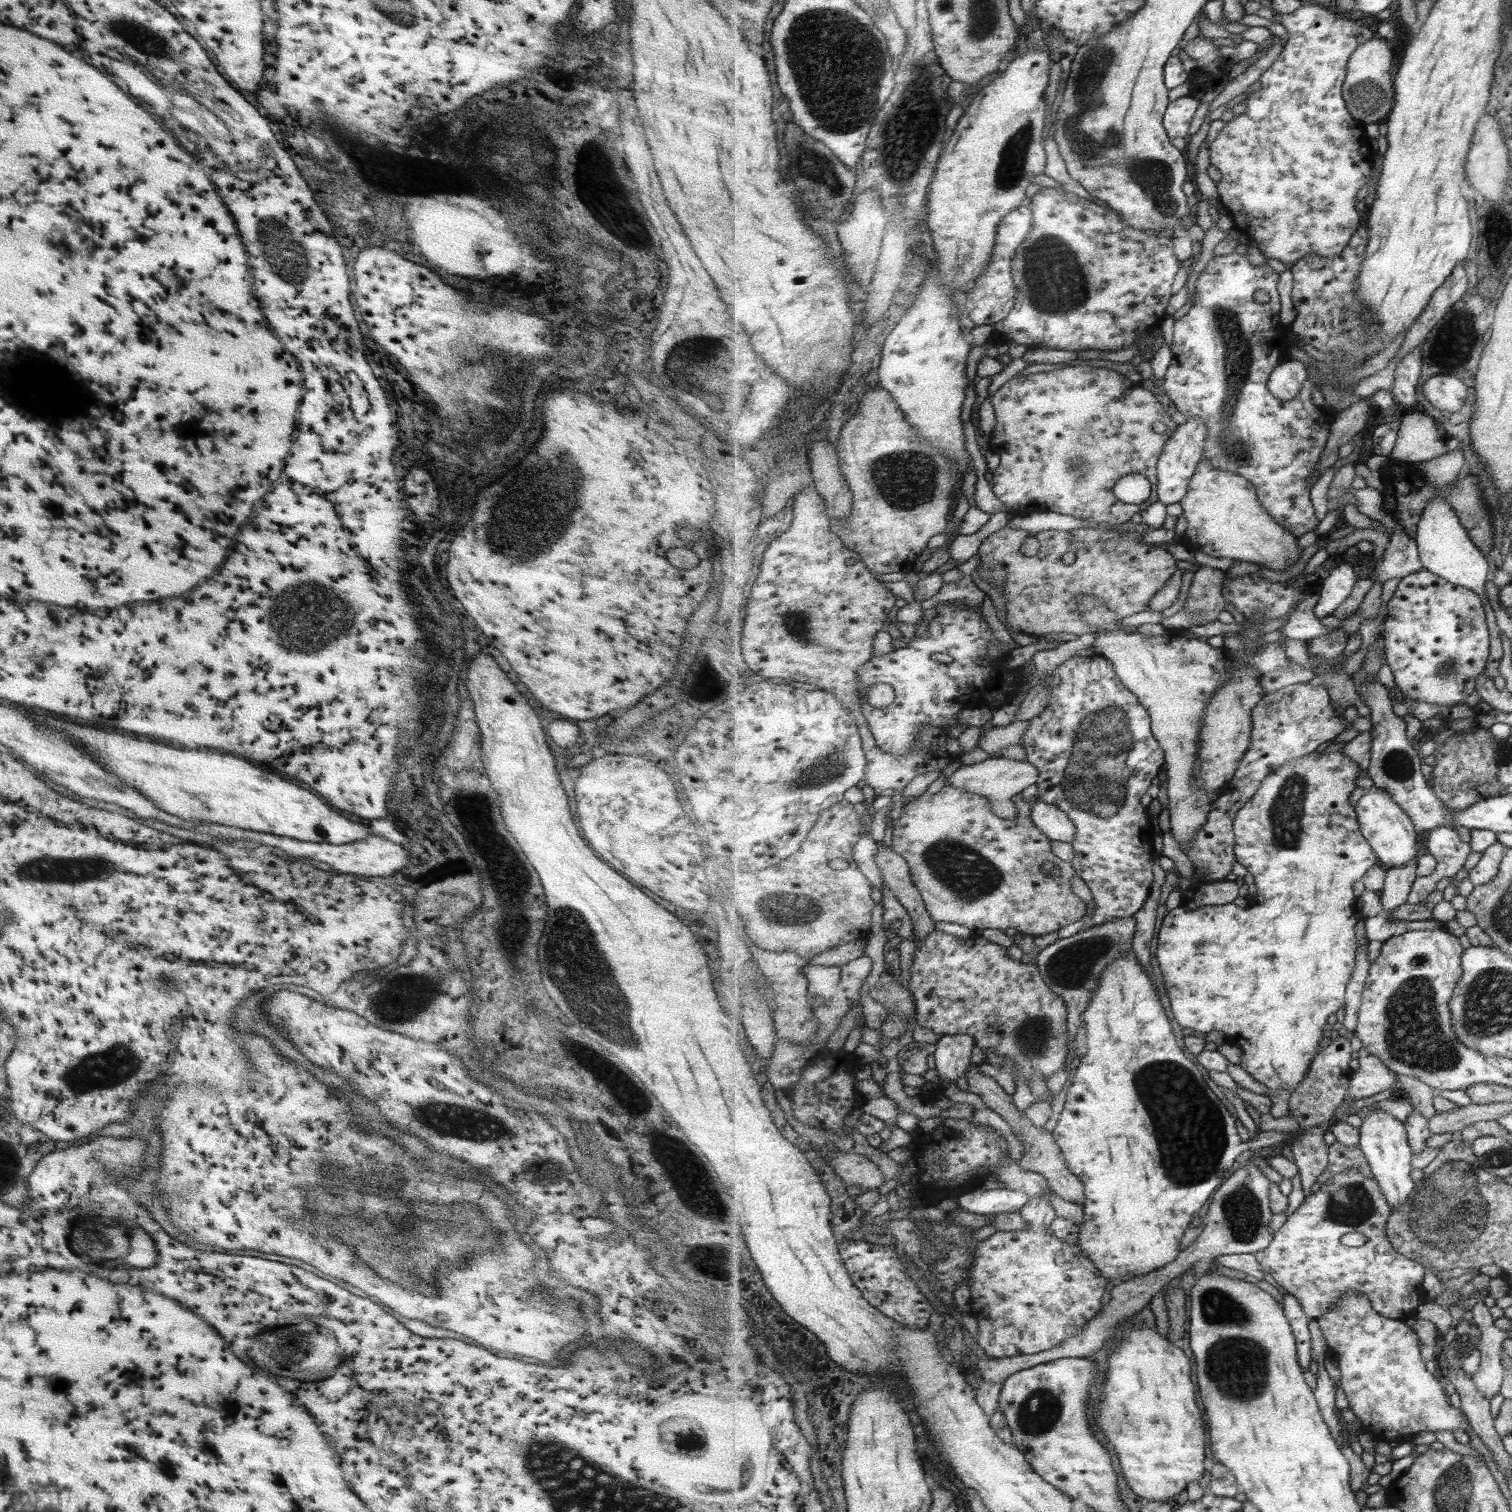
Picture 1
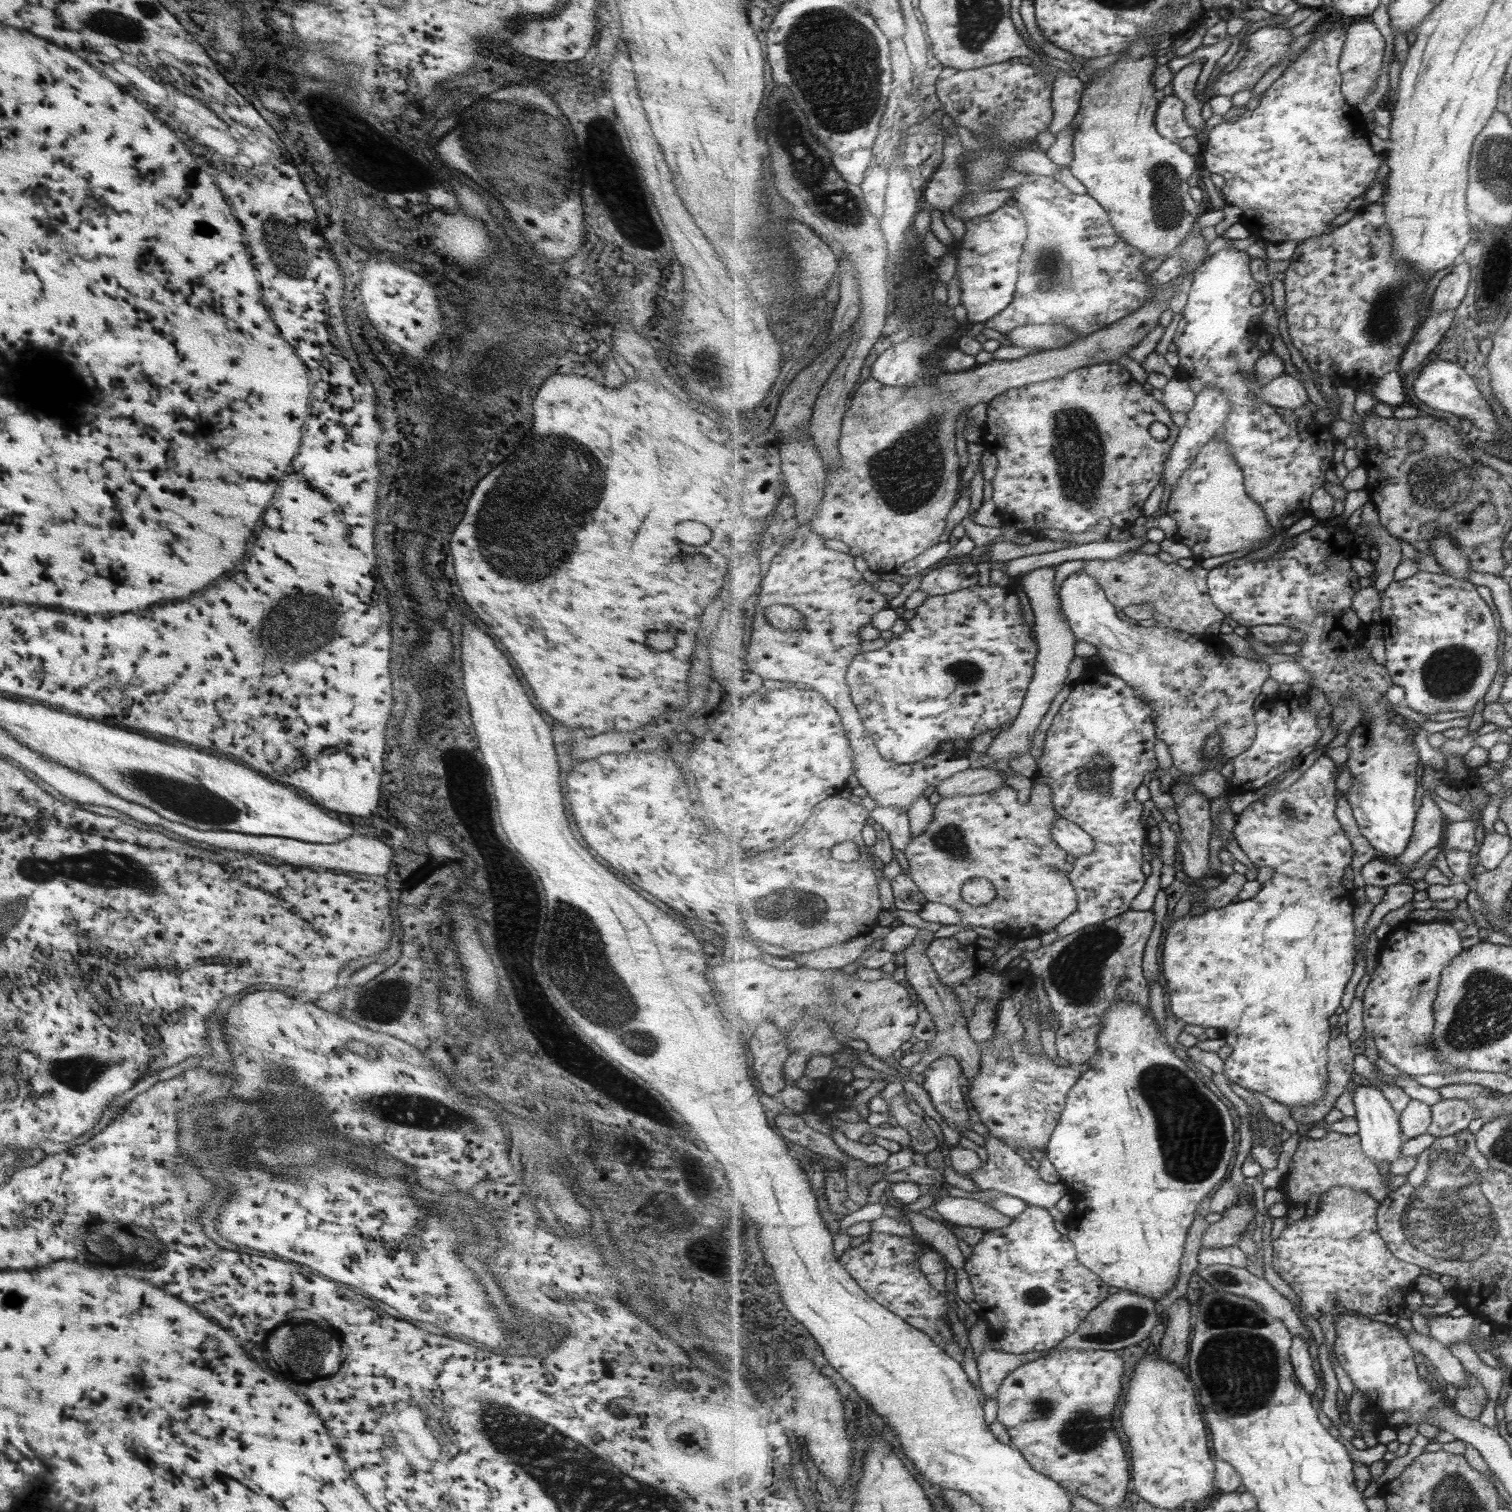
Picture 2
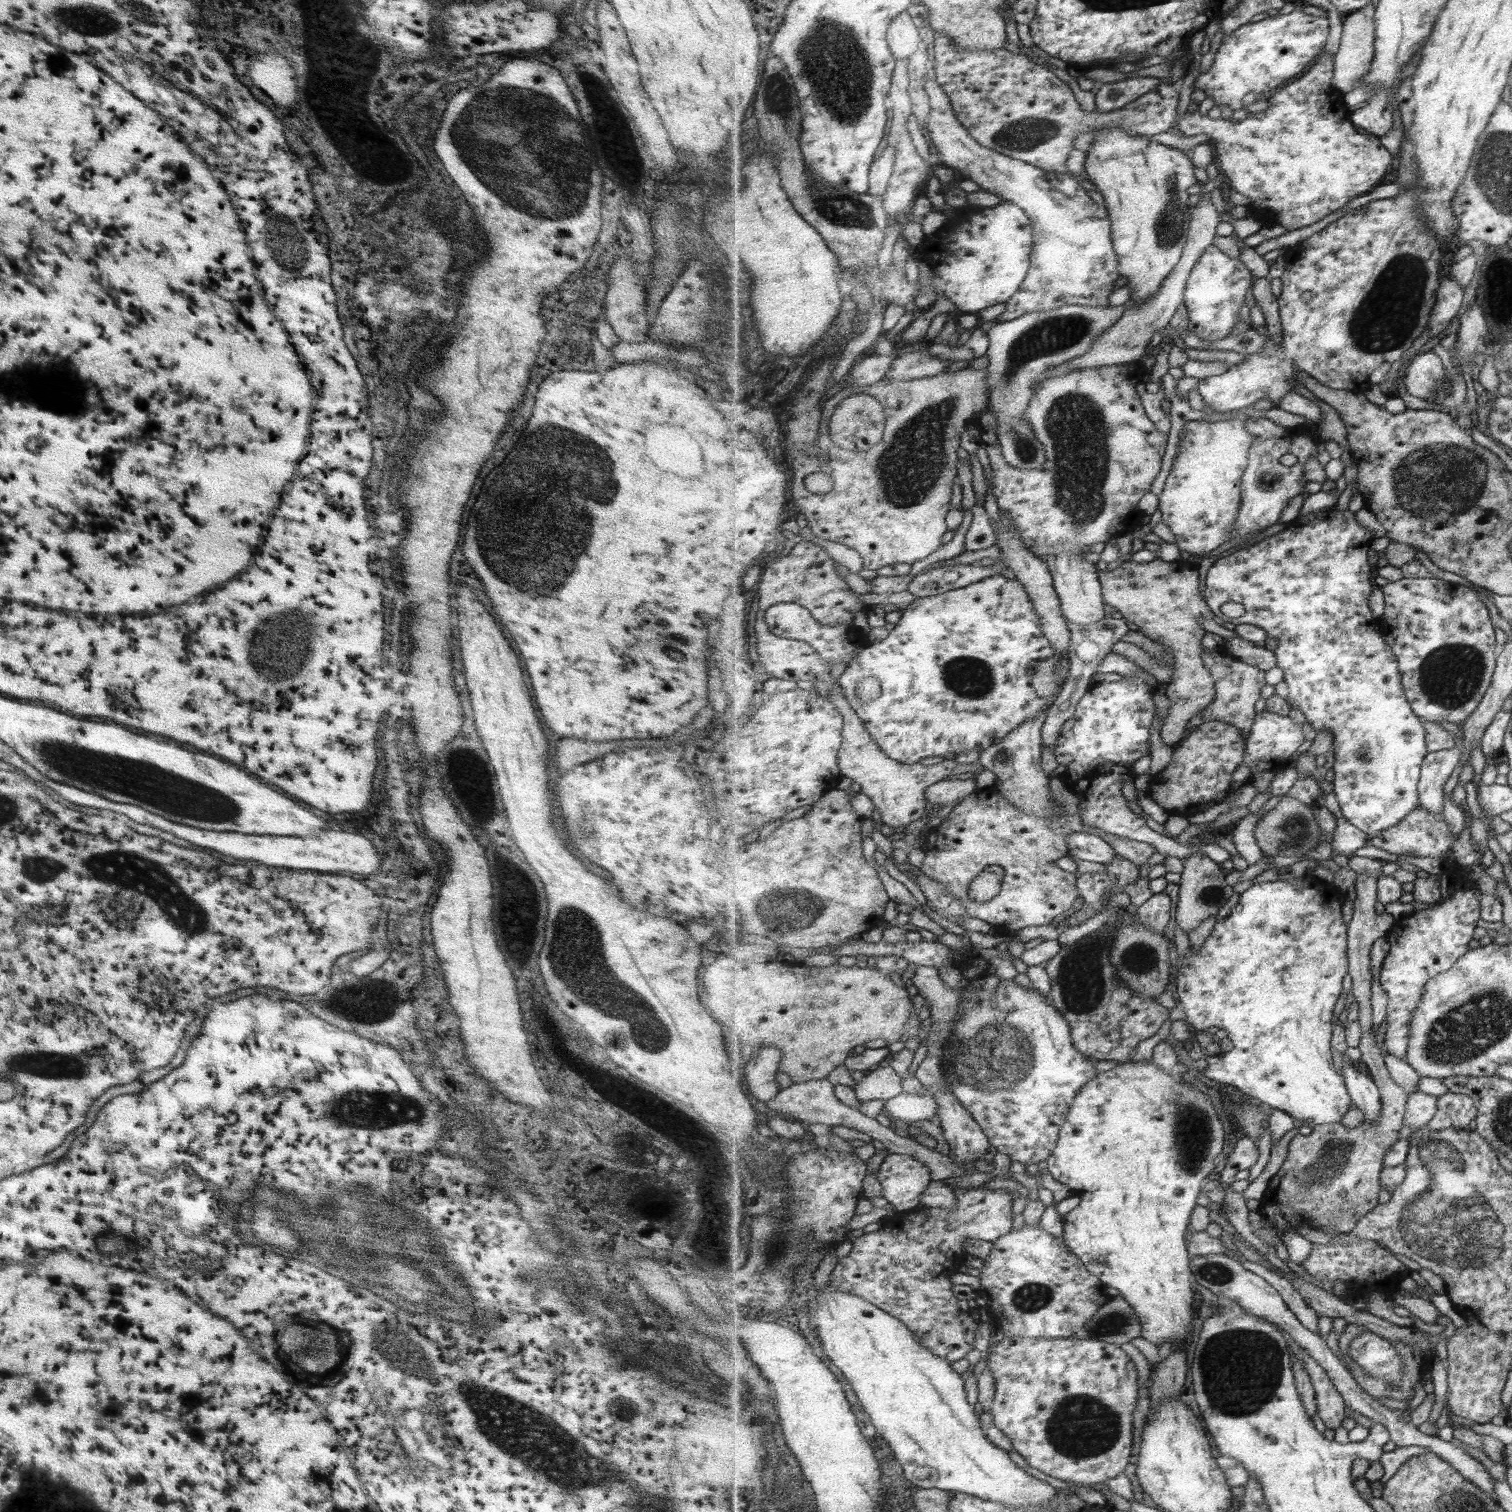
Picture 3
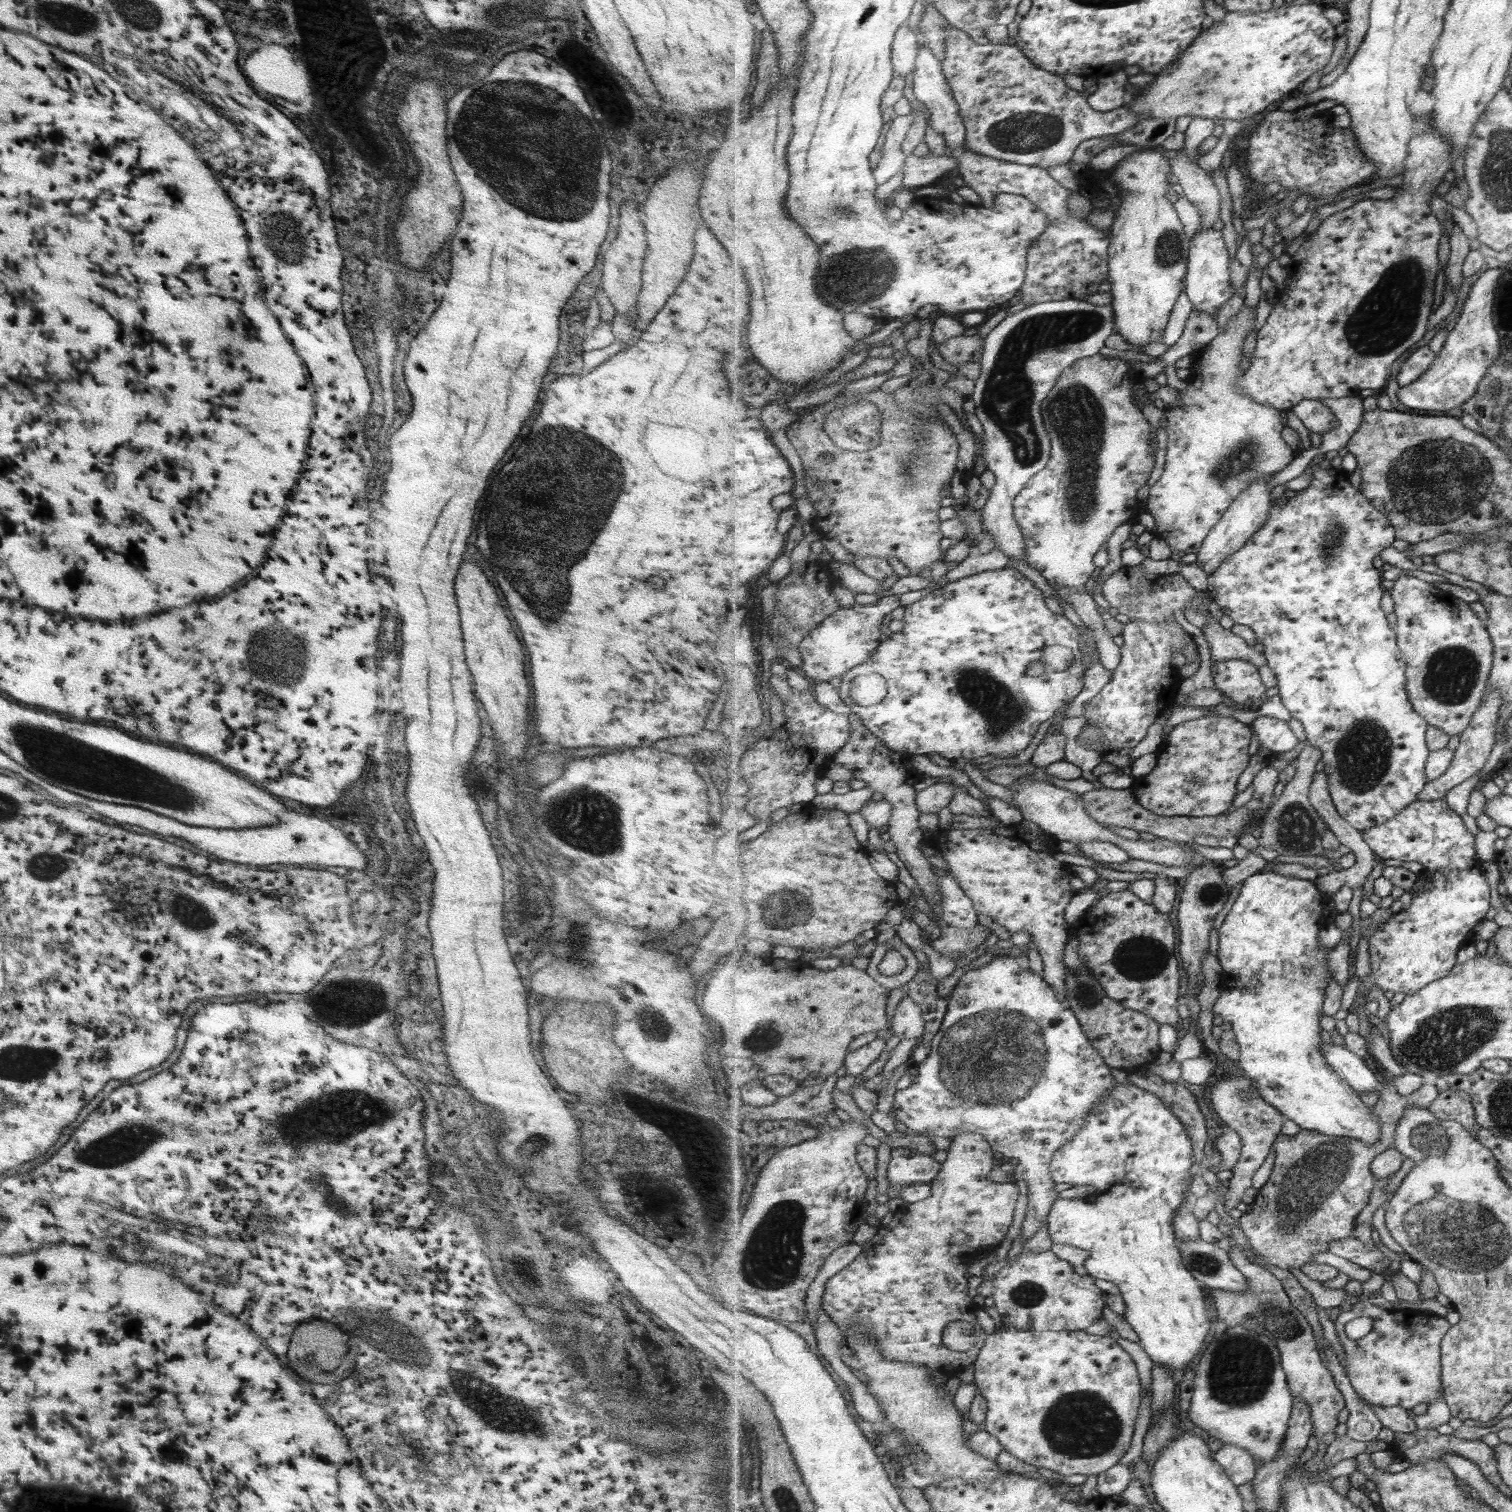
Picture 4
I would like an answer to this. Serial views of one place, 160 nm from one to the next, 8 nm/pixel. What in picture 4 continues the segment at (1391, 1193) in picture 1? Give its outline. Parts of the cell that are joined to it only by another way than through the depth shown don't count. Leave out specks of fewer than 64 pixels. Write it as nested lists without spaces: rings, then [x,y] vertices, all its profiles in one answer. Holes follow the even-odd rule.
[[[1323,1043],[1323,1055],[1327,1057],[1327,1064],[1343,1077],[1357,1092],[1367,1094],[1380,1089],[1381,1078],[1367,1066],[1367,1062],[1347,1049],[1346,1046]]]

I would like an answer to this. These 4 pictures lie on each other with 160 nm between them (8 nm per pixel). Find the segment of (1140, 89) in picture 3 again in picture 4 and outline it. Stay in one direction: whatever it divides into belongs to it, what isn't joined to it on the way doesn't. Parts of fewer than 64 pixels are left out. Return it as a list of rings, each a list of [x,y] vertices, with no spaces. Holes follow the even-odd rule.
[[[1121,69],[1098,76],[1097,89],[1087,97],[1089,105],[1099,112],[1111,112],[1130,104],[1131,94],[1125,90],[1128,78]]]

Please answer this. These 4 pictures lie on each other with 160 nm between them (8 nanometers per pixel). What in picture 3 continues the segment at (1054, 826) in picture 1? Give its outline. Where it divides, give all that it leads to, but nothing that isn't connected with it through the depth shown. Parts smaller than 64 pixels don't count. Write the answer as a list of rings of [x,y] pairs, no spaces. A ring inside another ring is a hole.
[[[1073,833],[1067,839],[1069,854],[1077,858],[1109,864],[1116,859],[1118,852],[1103,837],[1091,833]]]

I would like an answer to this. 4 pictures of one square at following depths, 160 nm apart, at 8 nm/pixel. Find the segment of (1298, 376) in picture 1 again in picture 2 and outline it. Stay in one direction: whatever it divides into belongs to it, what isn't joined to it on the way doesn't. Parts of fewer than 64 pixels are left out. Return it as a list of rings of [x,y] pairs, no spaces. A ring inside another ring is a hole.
[[[1284,372],[1266,385],[1259,386],[1257,383],[1251,383],[1250,390],[1265,402],[1281,408],[1296,410],[1309,402],[1303,383]]]

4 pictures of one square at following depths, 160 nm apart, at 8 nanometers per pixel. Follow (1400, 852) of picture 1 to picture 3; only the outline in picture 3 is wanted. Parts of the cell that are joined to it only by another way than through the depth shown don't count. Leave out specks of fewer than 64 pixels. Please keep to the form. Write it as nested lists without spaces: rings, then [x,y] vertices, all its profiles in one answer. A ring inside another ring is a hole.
[[[1337,505],[1323,509],[1318,513],[1309,513],[1305,516],[1298,516],[1289,528],[1284,527],[1278,533],[1275,533],[1260,543],[1235,551],[1230,556],[1217,560],[1214,565],[1207,571],[1206,586],[1204,596],[1207,605],[1213,610],[1213,613],[1222,620],[1239,624],[1253,624],[1267,631],[1271,638],[1278,640],[1277,648],[1274,650],[1276,654],[1277,664],[1285,671],[1285,683],[1288,686],[1289,697],[1287,702],[1295,710],[1300,710],[1310,726],[1317,732],[1330,730],[1334,736],[1334,763],[1332,770],[1334,771],[1334,779],[1332,780],[1333,792],[1336,794],[1340,802],[1341,810],[1345,818],[1349,820],[1356,828],[1367,833],[1369,838],[1378,837],[1379,835],[1390,831],[1406,820],[1406,816],[1410,815],[1417,807],[1420,806],[1419,798],[1419,781],[1422,778],[1422,764],[1428,755],[1427,731],[1425,721],[1420,718],[1418,713],[1414,711],[1410,701],[1406,697],[1402,684],[1402,672],[1399,668],[1398,656],[1393,652],[1391,646],[1387,644],[1385,633],[1380,629],[1379,620],[1375,618],[1371,606],[1369,606],[1369,597],[1373,593],[1376,585],[1373,580],[1376,575],[1375,566],[1367,564],[1369,556],[1367,552],[1371,550],[1371,542],[1376,539],[1374,532],[1365,528],[1360,520],[1357,520],[1356,513],[1351,510],[1339,510]],[[1226,602],[1234,602],[1243,605],[1246,613],[1238,618],[1227,618],[1223,616],[1223,612],[1219,610]]]

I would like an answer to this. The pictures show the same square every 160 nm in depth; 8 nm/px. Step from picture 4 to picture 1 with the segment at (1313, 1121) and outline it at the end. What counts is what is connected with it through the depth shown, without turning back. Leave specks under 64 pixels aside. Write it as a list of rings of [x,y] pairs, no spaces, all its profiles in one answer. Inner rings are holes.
[[[1311,751],[1284,764],[1277,771],[1272,772],[1263,781],[1255,796],[1245,803],[1245,806],[1234,820],[1234,834],[1236,836],[1236,860],[1244,864],[1255,878],[1257,894],[1245,908],[1229,904],[1203,905],[1197,910],[1187,910],[1177,906],[1168,912],[1164,918],[1159,932],[1159,945],[1156,950],[1156,959],[1159,962],[1165,987],[1168,991],[1170,1009],[1174,1018],[1182,1028],[1189,1028],[1193,1033],[1206,1034],[1219,1031],[1225,1034],[1228,1043],[1239,1045],[1243,1049],[1243,1060],[1239,1066],[1243,1067],[1255,1080],[1265,1084],[1269,1089],[1286,1090],[1293,1092],[1309,1075],[1311,1063],[1320,1054],[1321,1040],[1327,1035],[1323,1032],[1325,1024],[1329,1022],[1329,1016],[1341,1010],[1346,1004],[1346,990],[1354,975],[1358,955],[1358,930],[1361,918],[1357,915],[1355,902],[1358,899],[1353,890],[1353,884],[1361,881],[1371,867],[1380,863],[1378,856],[1370,845],[1370,841],[1363,836],[1359,825],[1356,806],[1349,804],[1351,792],[1355,788],[1355,780],[1361,774],[1361,768],[1353,760],[1343,755],[1343,751],[1327,753]]]

